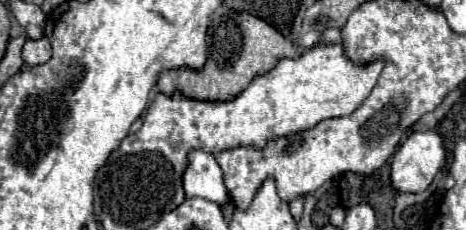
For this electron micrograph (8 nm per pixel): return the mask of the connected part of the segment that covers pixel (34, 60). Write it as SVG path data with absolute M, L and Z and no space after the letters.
M40 37L40 39L26 39L26 45L22 49L22 55L24 55L24 61L28 65L42 65L50 59L52 55L52 47L50 47L50 41L48 37Z

